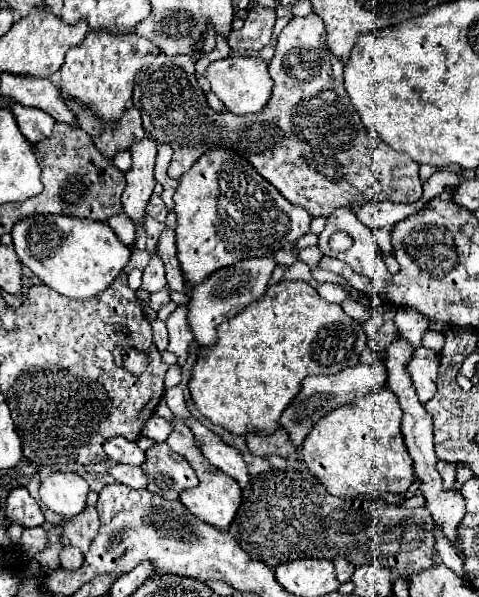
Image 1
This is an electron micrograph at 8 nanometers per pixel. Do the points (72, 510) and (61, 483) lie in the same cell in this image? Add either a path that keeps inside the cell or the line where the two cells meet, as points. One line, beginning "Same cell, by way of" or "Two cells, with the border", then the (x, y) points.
Same cell, by way of (70, 497)

